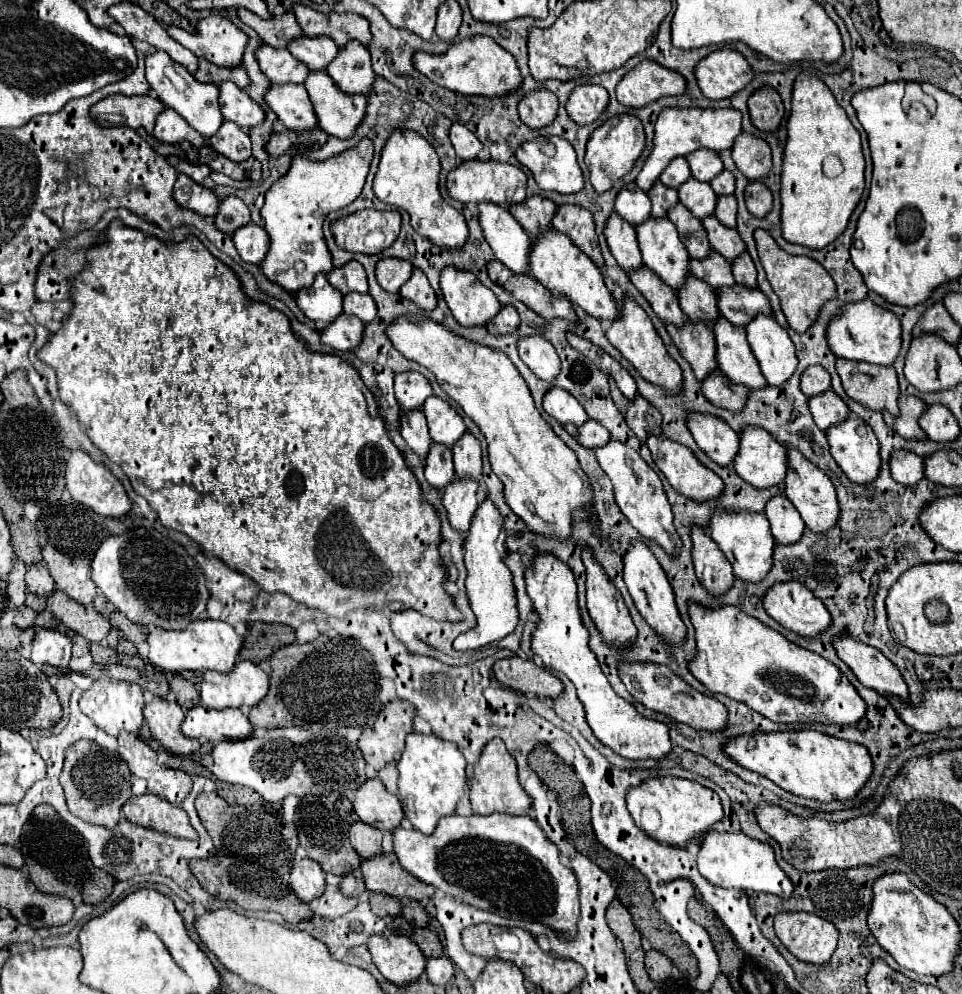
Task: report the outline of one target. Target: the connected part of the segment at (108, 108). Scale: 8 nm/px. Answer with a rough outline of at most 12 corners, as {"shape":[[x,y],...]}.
{"shape":[[112,95],[90,109],[106,125],[144,127],[148,135],[164,103],[152,95]]}

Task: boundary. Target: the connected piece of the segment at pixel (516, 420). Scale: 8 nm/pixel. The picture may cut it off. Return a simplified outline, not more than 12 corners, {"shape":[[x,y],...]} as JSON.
{"shape":[[408,315],[394,347],[480,427],[510,509],[570,539],[592,487],[510,359]]}

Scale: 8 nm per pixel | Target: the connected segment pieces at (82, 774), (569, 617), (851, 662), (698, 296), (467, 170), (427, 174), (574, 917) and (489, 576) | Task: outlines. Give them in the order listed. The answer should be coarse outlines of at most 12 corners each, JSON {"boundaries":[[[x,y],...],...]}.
{"boundaries":[[[94,741],[66,749],[60,783],[76,817],[108,829],[130,771]],[[526,569],[532,651],[576,687],[594,735],[626,759],[662,759],[664,723],[618,697],[588,647],[572,571]],[[850,637],[834,641],[856,679],[908,701],[900,671],[876,647]],[[690,275],[678,291],[684,315],[716,323],[718,293]],[[468,161],[448,175],[460,203],[520,205],[526,175],[496,161]],[[396,129],[374,177],[380,201],[408,211],[442,251],[468,241],[464,215],[440,197],[440,161]],[[530,815],[396,827],[414,877],[574,935],[576,875]],[[480,503],[464,543],[470,651],[518,625],[504,519]]]}

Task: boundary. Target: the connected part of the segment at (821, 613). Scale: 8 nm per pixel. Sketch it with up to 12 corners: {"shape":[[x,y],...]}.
{"shape":[[798,581],[776,583],[764,609],[784,629],[808,639],[832,619]]}

